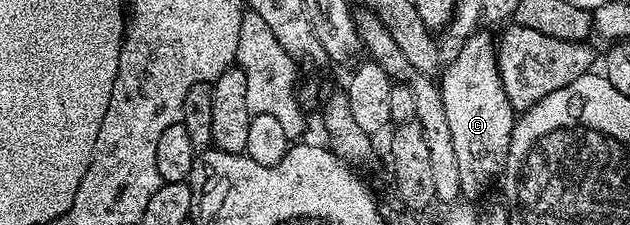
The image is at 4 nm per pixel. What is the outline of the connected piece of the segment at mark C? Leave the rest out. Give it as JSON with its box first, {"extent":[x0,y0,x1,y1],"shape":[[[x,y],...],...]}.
{"extent":[441,32,517,200],"shape":[[[476,32],[470,38],[462,39],[463,47],[456,52],[447,71],[445,66],[441,81],[445,117],[449,120],[457,168],[461,172],[461,195],[467,200],[481,197],[490,188],[491,181],[502,175],[517,117],[499,75],[496,43],[483,33],[487,32]]]}

